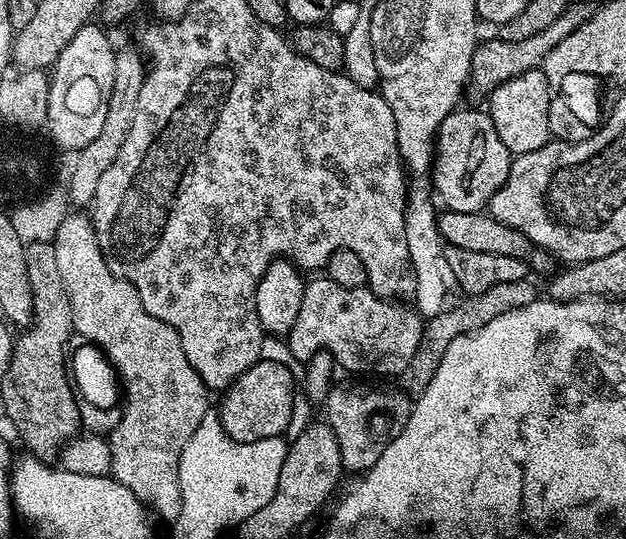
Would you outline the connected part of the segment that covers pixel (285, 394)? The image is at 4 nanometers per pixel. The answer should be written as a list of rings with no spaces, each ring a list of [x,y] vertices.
[[[262,358],[234,380],[222,396],[217,417],[224,432],[233,441],[246,444],[262,441],[263,438],[282,437],[288,431],[296,401],[293,396],[293,374],[287,365]]]

